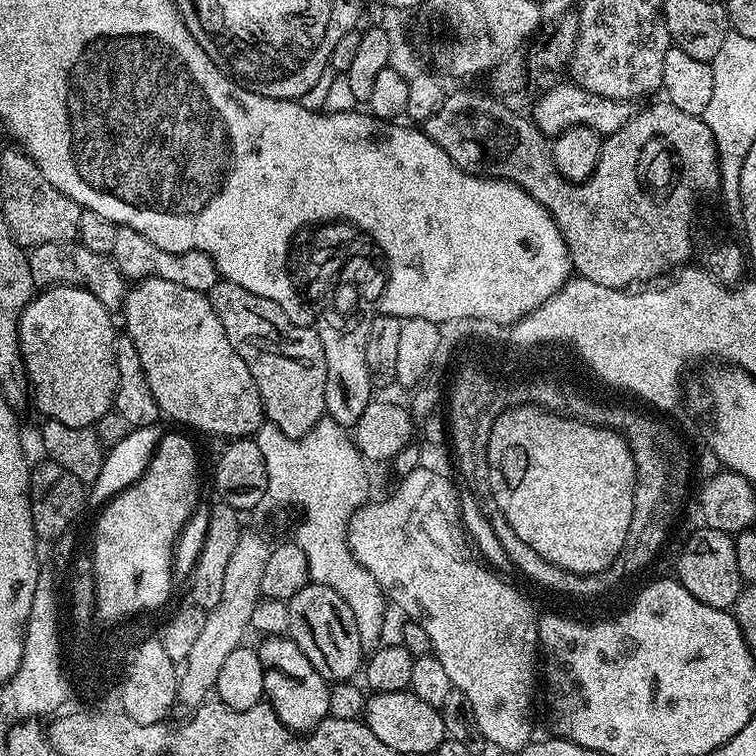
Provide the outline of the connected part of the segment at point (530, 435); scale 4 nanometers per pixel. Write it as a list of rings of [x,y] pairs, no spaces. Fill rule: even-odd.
[[[522,404],[520,407],[505,408],[503,413],[496,417],[494,426],[490,430],[490,442],[488,443],[488,474],[489,477],[496,476],[532,476],[529,480],[524,480],[521,484],[496,484],[491,485],[490,491],[497,503],[498,510],[502,510],[508,516],[510,526],[514,530],[514,534],[524,536],[527,532],[524,528],[528,528],[527,535],[529,537],[536,536],[540,532],[540,528],[544,528],[548,524],[548,550],[546,549],[547,559],[554,565],[560,567],[564,571],[571,572],[573,576],[599,576],[603,574],[609,566],[618,558],[619,552],[623,548],[623,542],[627,538],[627,531],[630,528],[632,515],[634,514],[634,498],[636,497],[636,467],[634,460],[629,461],[631,456],[630,450],[624,443],[624,437],[615,427],[598,430],[597,428],[586,428],[578,422],[570,422],[569,420],[555,420],[554,414],[548,414],[543,408],[535,407],[532,404]],[[540,476],[548,476],[548,488],[544,485],[544,480]]]

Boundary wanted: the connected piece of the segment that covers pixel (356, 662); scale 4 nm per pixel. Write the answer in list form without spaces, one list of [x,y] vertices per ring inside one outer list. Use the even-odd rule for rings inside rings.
[[[309,583],[294,598],[286,601],[290,622],[288,623],[287,635],[292,637],[292,641],[310,658],[310,666],[322,674],[322,678],[329,682],[348,682],[352,676],[361,671],[362,657],[366,649],[360,643],[358,626],[354,622],[354,610],[330,590],[330,586]]]

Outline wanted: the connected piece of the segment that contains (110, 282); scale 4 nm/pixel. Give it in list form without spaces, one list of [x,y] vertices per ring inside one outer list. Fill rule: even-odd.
[[[46,242],[28,252],[28,261],[32,283],[41,289],[55,288],[57,284],[73,284],[94,294],[94,298],[98,298],[98,302],[102,302],[102,306],[106,306],[113,314],[119,313],[124,307],[126,281],[111,255],[94,254],[94,250],[79,242]]]

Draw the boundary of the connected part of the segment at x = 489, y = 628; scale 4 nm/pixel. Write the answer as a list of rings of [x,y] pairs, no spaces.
[[[421,466],[416,468],[410,474],[406,474],[399,481],[396,493],[392,496],[392,504],[388,500],[376,500],[363,504],[348,522],[348,545],[352,547],[354,558],[370,574],[374,574],[374,582],[384,589],[384,595],[389,601],[392,600],[405,613],[403,614],[409,620],[416,620],[430,634],[432,643],[432,655],[442,662],[442,667],[446,669],[446,675],[450,677],[450,682],[454,688],[462,690],[466,698],[470,698],[470,706],[474,710],[474,718],[478,722],[478,730],[482,730],[485,741],[496,748],[501,748],[504,752],[512,754],[520,753],[523,748],[533,739],[532,733],[532,687],[538,680],[538,641],[536,638],[536,625],[538,623],[537,613],[532,613],[528,609],[528,604],[524,601],[524,596],[520,592],[515,592],[504,580],[499,580],[497,573],[491,567],[485,566],[479,559],[472,560],[474,557],[473,549],[466,539],[466,533],[461,525],[460,502],[457,489],[452,489],[452,484],[440,472],[435,472],[432,468]]]

